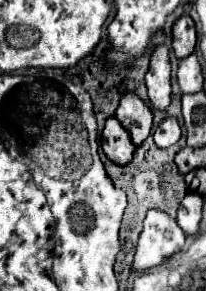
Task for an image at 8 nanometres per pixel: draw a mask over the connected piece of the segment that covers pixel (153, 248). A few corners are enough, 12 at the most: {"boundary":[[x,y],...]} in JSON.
{"boundary":[[150,210],[134,270],[162,264],[184,248],[186,234],[162,210]]}

